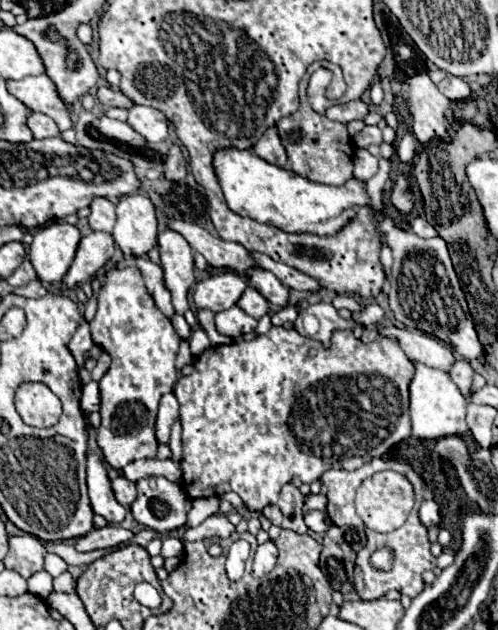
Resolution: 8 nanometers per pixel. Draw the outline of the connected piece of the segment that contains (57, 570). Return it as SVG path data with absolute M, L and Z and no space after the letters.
M48 553L46 555L46 563L44 563L44 569L52 575L52 577L58 577L58 575L62 575L66 569L68 569L68 565L58 557L58 555L52 555L52 553Z

